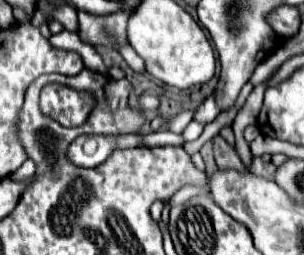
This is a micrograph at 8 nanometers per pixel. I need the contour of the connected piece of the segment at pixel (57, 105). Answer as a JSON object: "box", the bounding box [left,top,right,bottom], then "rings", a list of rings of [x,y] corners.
{"box":[39,84,95,126],"rings":[[[47,84],[39,96],[39,108],[45,116],[63,126],[81,126],[95,106],[89,92],[79,92],[63,84]]]}

